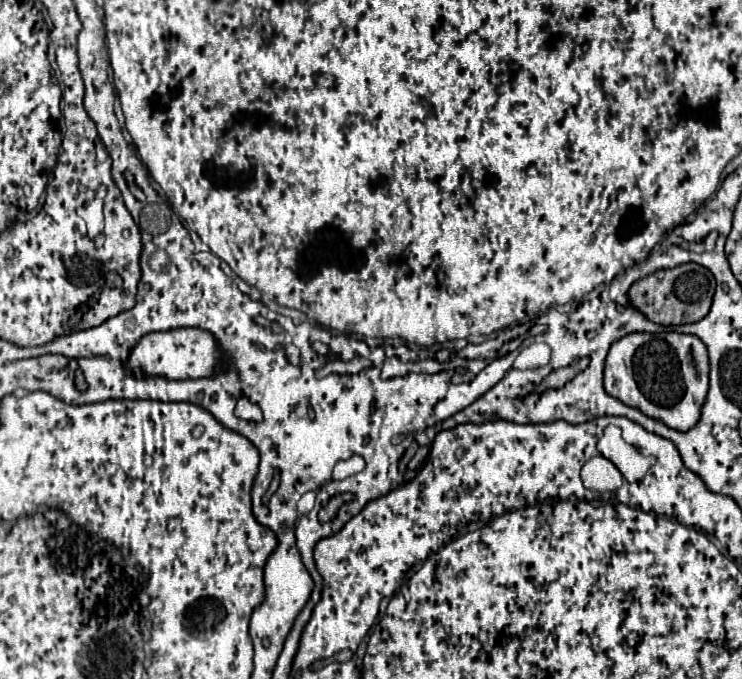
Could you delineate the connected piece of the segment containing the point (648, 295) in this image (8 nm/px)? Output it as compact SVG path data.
M682 263L672 269L660 269L656 273L650 273L642 279L638 279L628 295L636 309L640 309L648 319L660 323L660 325L682 325L682 323L694 323L702 319L712 305L716 281L714 275L698 265L698 263Z

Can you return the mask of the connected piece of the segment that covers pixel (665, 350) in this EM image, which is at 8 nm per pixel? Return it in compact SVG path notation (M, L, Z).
M630 333L612 343L604 365L604 389L622 403L640 409L644 415L666 423L672 429L688 431L700 417L700 407L708 391L708 353L696 335L686 333Z

